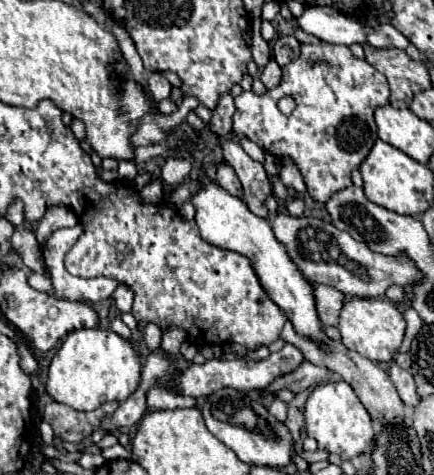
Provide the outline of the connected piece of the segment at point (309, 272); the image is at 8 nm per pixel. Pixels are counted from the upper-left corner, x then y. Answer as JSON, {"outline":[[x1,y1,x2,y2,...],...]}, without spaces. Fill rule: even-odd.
{"outline":[[279,214,271,222,271,226,277,240,285,244,289,256,309,282,337,288,347,298,381,298,389,286,409,286,409,282,417,278,417,270,413,270,409,262,397,262,397,258,385,258,383,254,371,252,363,242,353,240,347,232,335,228,331,222,305,216,291,218,289,214]]}

